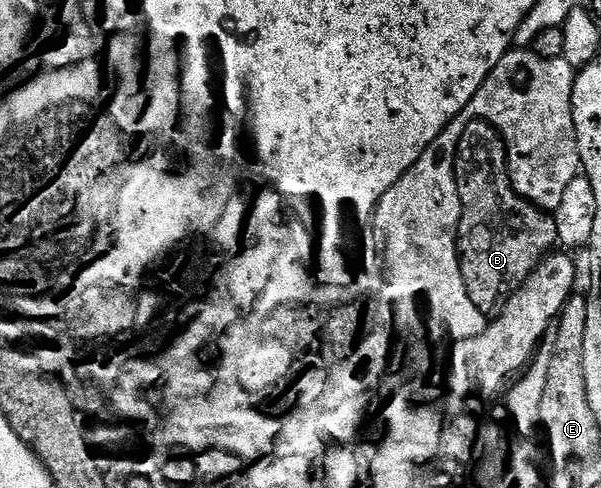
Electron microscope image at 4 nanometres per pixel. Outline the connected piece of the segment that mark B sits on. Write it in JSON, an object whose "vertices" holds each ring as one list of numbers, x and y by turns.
{"vertices":[[473,120,465,126,461,146,457,149,457,189,461,199,461,225,457,234,463,282,471,302,475,302,487,318,496,318,505,311,509,299,525,285,525,279,538,264,558,247,557,221,517,193,517,187,509,177,509,150,505,138,485,120]]}

